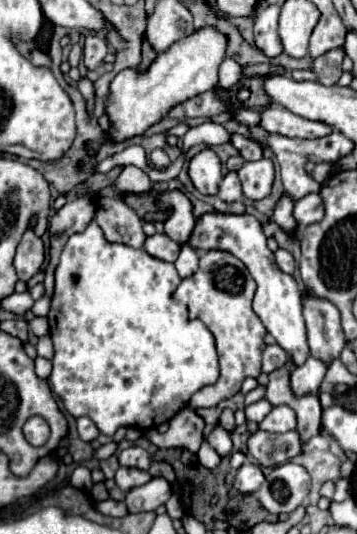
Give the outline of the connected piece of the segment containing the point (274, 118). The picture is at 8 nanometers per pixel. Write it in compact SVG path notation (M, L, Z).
M269 106L267 110L263 110L259 126L265 128L267 132L277 132L281 136L305 138L305 140L321 138L321 136L327 136L333 132L333 128L329 128L329 124L305 120L303 116L297 116L281 106Z

